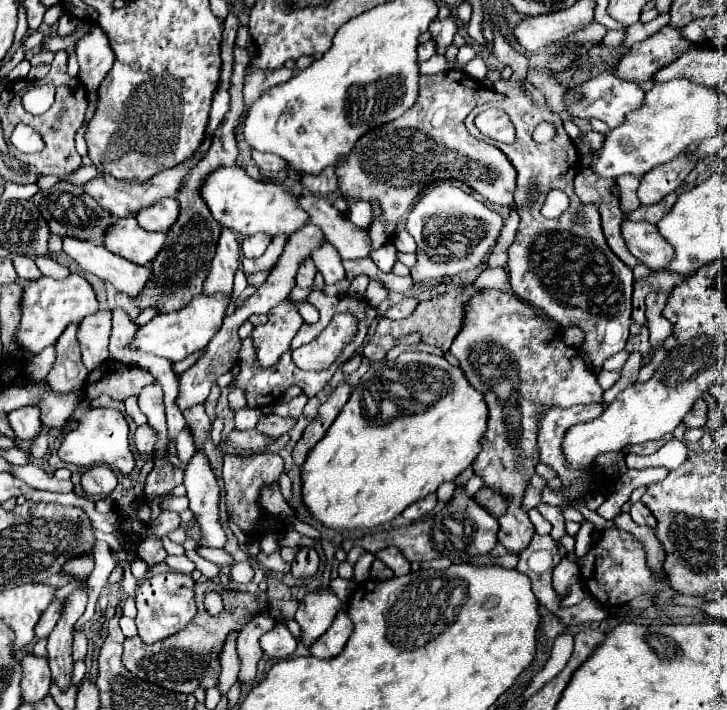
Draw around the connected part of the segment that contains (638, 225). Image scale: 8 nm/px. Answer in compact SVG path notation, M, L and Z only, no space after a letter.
M624 220L622 236L632 256L650 268L652 274L666 270L666 264L670 264L674 258L674 248L670 248L670 242L658 232L654 224Z

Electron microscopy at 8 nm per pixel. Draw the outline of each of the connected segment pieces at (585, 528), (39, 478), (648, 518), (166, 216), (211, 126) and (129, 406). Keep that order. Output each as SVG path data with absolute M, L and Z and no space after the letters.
M584 520L580 532L576 534L576 556L578 556L578 558L582 558L582 556L590 550L590 544L592 544L592 538L590 538L592 528L594 528L594 526L592 526L588 520Z
M28 464L28 466L14 466L14 470L10 472L16 478L22 478L24 482L28 482L34 488L40 490L56 490L56 492L72 492L74 484L72 480L56 480L52 474L46 474L42 468Z
M634 502L634 504L632 504L630 516L632 516L632 520L634 520L636 524L640 524L640 526L650 526L650 528L656 528L654 514L650 514L650 512L648 512L648 508L646 508L646 504L642 504L642 502Z
M162 198L150 208L144 208L136 214L136 220L142 228L154 232L170 232L174 220L178 220L178 200Z
M218 90L214 94L214 100L212 100L212 110L210 110L210 122L208 122L208 136L212 136L218 128L218 124L222 122L224 114L230 110L230 94L226 90Z
M128 398L124 404L126 404L126 414L136 422L136 426L144 426L146 424L146 416L140 412L136 398Z

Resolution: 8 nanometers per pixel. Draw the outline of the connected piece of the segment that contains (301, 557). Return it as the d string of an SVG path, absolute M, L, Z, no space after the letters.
M298 546L298 554L292 562L292 576L294 578L312 578L316 572L318 572L318 564L320 564L320 558L318 558L318 552L314 548L306 548L306 546Z

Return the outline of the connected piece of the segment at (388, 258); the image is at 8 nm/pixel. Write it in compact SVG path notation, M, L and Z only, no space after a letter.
M384 244L377 251L372 252L370 257L376 266L384 273L389 273L397 259L398 250L394 244Z

